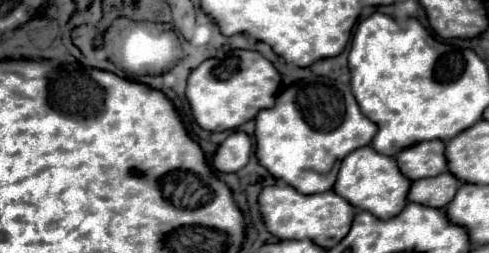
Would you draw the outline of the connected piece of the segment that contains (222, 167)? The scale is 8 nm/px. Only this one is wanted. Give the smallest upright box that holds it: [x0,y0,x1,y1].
[214,131,252,173]

